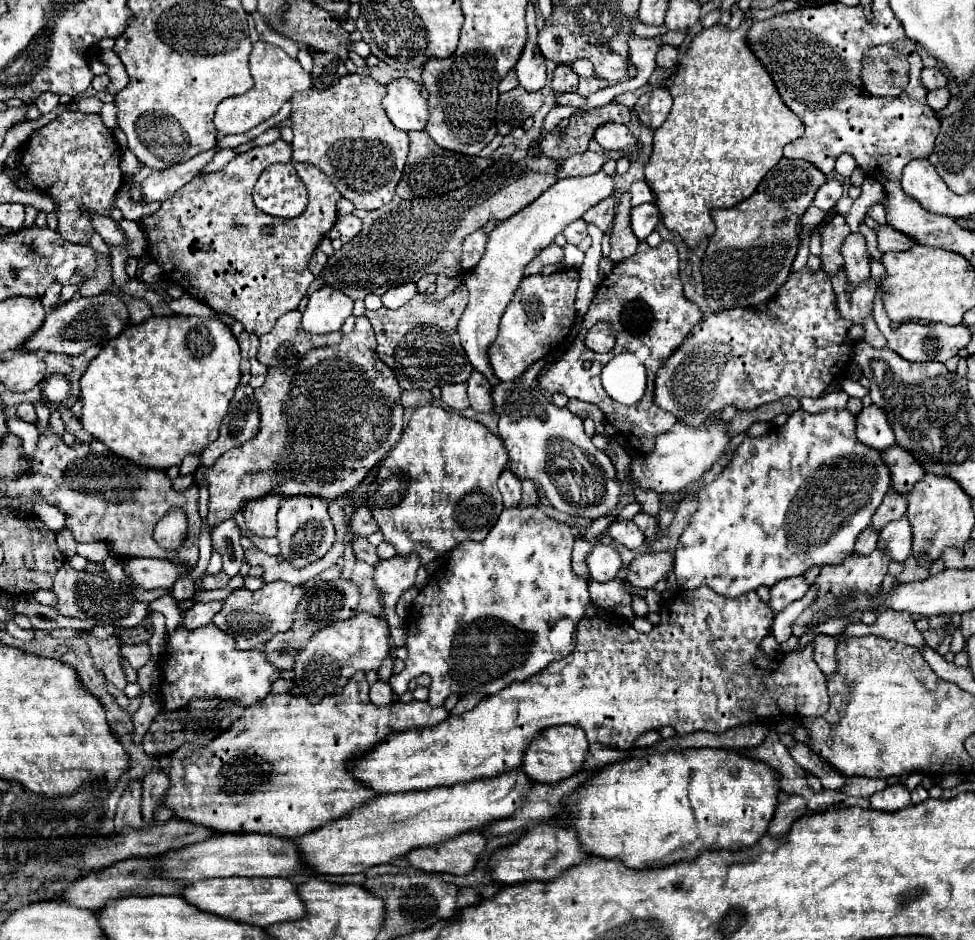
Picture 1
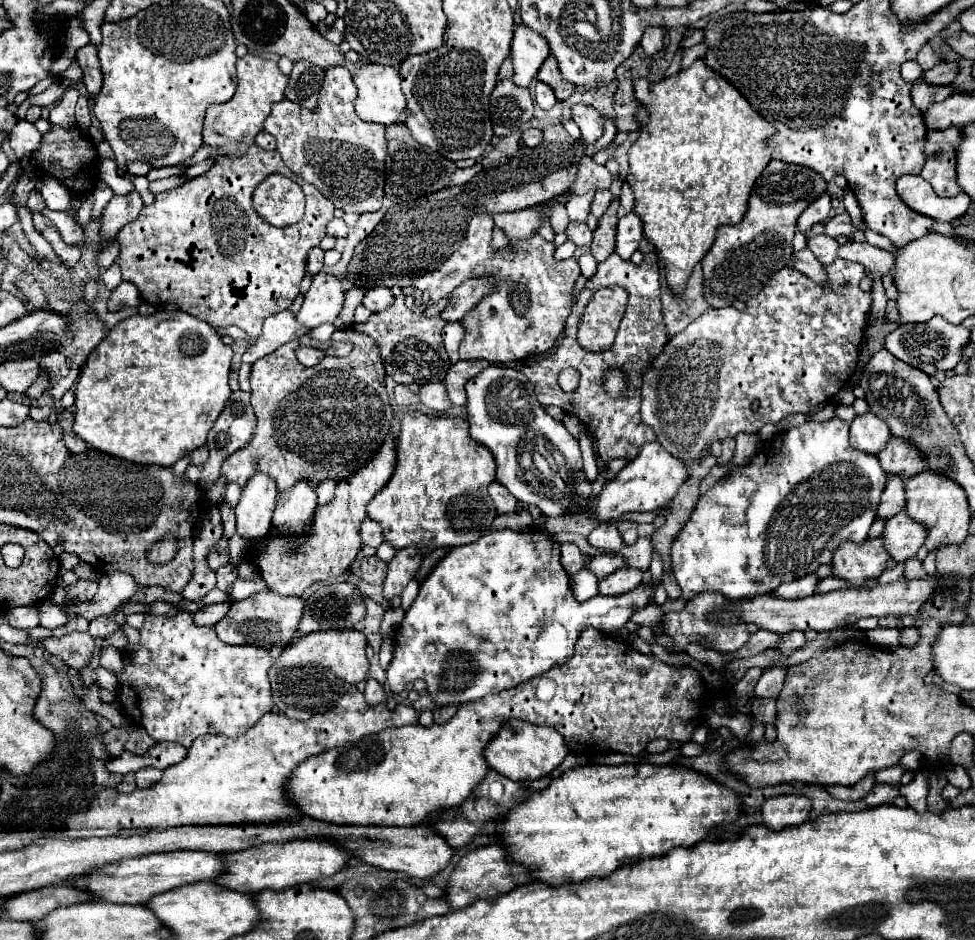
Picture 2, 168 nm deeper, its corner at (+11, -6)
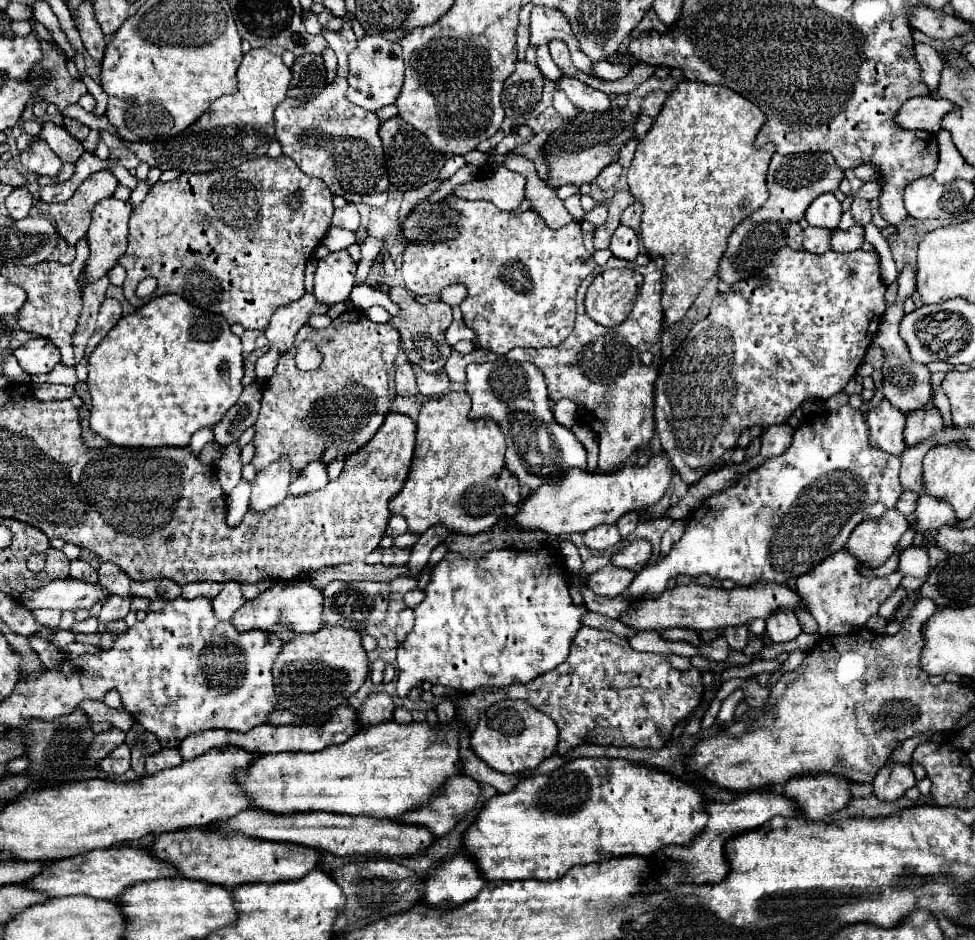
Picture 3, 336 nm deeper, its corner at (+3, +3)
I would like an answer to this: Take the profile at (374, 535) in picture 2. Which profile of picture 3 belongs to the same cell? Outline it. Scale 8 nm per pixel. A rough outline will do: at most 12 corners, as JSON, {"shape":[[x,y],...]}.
{"shape":[[391,516],[387,534],[391,538],[407,532],[407,522],[401,516]]}

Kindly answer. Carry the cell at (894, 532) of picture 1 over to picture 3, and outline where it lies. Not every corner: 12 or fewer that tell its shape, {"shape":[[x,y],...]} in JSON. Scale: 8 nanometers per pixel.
{"shape":[[923,494],[917,502],[917,532],[955,526],[953,506]]}

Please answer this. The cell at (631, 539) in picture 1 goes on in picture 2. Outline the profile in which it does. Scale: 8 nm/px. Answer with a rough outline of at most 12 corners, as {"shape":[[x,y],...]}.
{"shape":[[601,523],[589,533],[593,547],[619,553],[625,545],[615,525]]}

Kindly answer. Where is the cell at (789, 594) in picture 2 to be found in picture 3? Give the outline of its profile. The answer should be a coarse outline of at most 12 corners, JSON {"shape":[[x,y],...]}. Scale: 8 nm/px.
{"shape":[[847,550],[797,578],[821,636],[865,628],[901,584]]}

